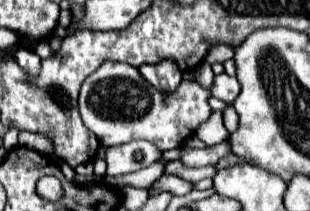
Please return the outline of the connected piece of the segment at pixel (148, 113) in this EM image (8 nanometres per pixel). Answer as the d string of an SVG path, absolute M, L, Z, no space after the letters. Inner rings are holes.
M107 61L99 71L91 73L79 95L79 109L87 129L91 129L103 145L121 145L131 139L147 139L161 151L177 149L187 141L195 129L209 119L211 91L197 81L181 81L173 95L155 91L151 83L139 75L139 69L129 63Z

